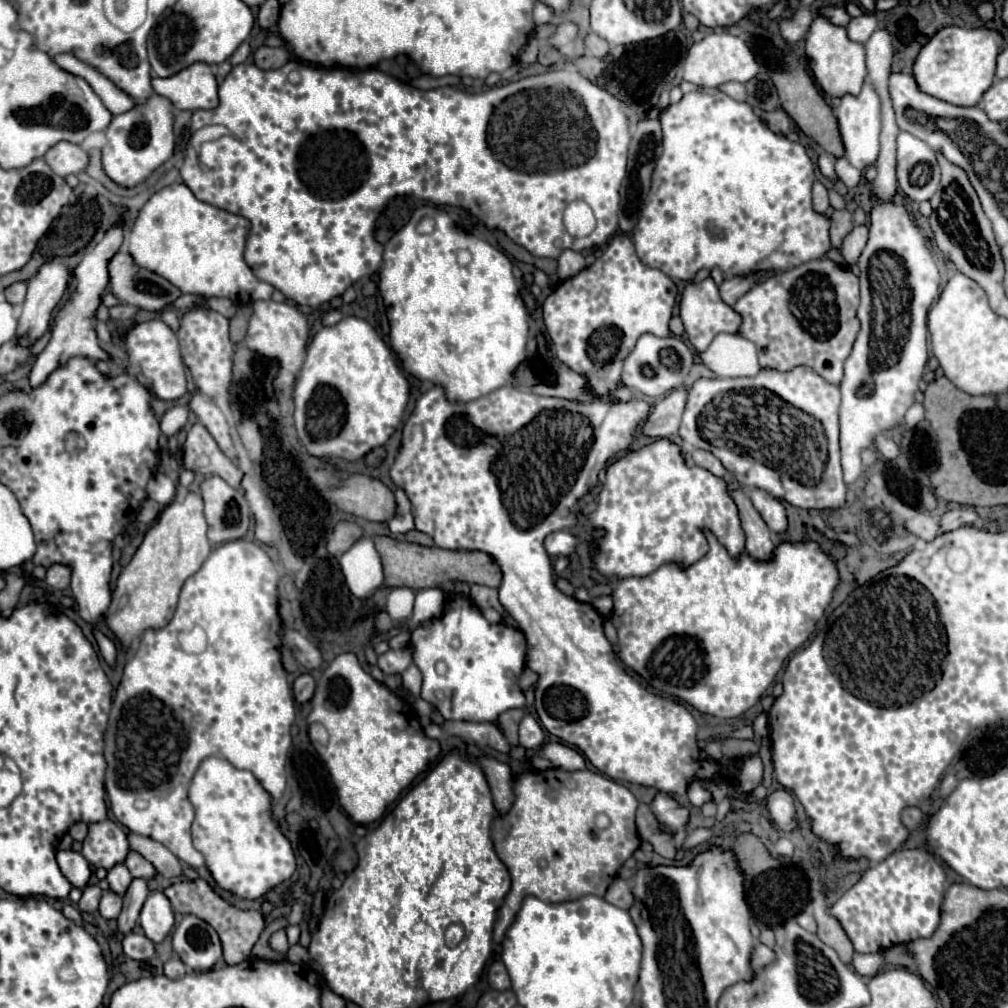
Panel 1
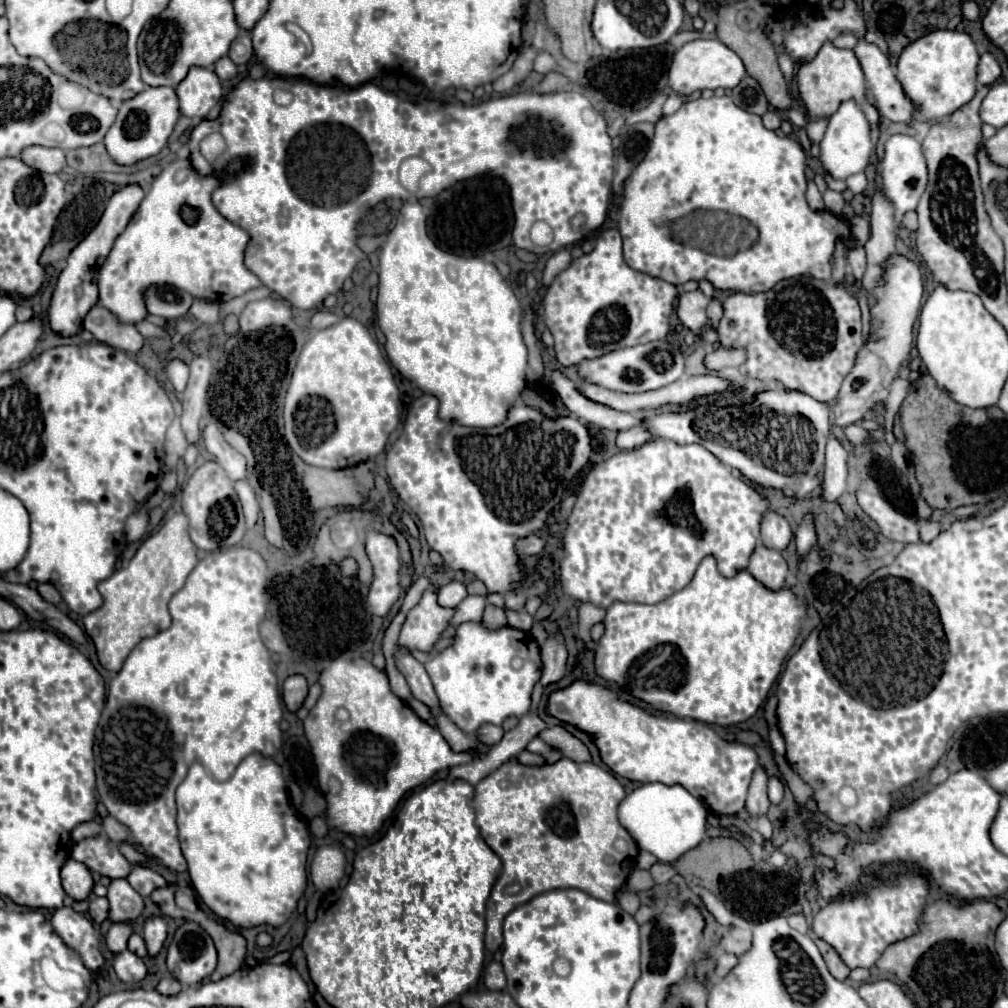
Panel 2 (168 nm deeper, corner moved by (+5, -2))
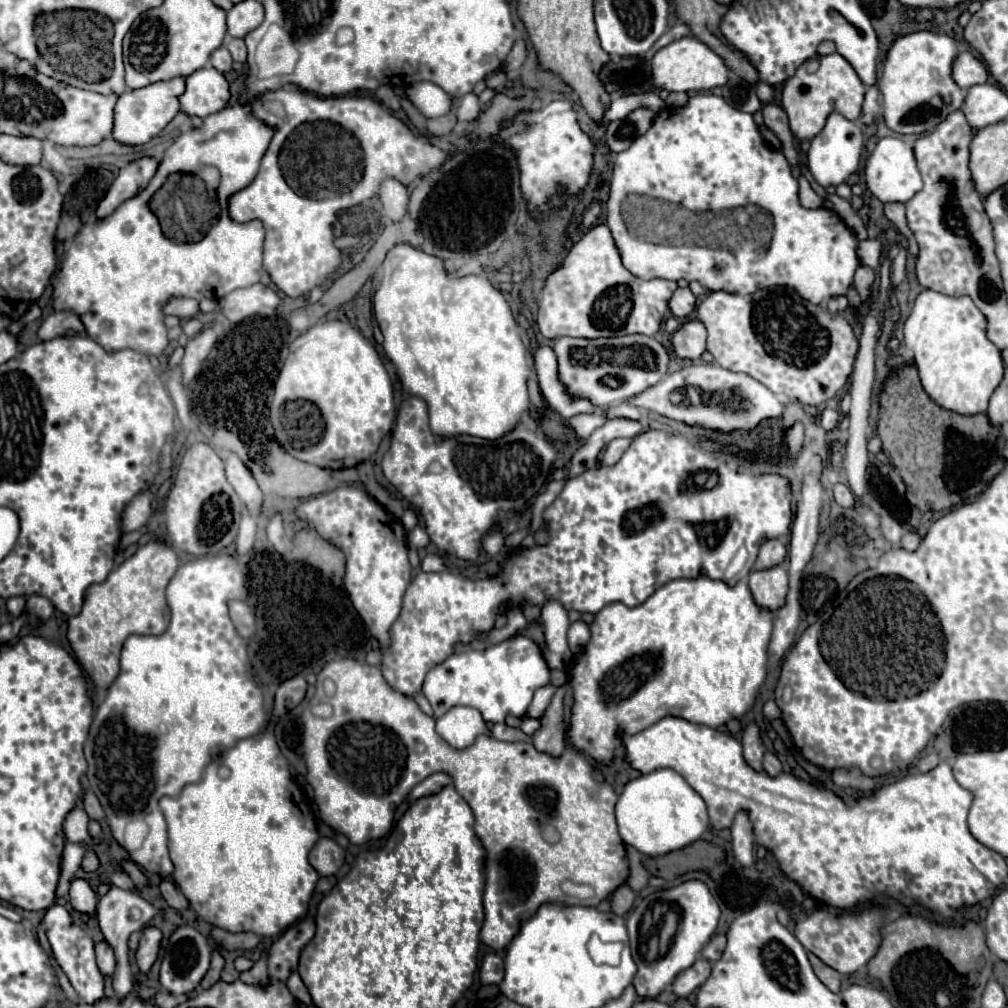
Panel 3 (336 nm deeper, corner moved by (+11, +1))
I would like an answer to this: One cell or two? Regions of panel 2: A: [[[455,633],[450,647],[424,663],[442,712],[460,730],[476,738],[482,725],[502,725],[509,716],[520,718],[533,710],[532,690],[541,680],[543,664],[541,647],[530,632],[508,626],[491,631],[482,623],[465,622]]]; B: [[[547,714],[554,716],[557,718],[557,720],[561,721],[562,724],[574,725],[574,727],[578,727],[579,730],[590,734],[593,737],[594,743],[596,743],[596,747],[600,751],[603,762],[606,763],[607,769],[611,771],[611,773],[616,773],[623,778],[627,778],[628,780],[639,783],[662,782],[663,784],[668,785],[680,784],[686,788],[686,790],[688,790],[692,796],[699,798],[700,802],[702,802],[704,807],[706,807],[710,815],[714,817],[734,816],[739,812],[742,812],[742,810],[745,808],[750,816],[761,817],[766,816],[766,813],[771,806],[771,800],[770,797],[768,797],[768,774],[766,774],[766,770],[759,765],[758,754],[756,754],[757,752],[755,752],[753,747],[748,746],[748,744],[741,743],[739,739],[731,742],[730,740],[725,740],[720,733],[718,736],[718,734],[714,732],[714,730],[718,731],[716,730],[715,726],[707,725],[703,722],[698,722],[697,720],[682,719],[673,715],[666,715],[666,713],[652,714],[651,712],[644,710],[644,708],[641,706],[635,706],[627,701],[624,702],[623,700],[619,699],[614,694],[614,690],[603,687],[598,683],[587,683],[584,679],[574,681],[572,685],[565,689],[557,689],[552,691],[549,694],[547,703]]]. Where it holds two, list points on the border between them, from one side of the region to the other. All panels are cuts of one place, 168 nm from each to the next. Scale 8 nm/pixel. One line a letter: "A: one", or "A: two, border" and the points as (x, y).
A: one
B: two, border (758, 764), (748, 784), (744, 802), (745, 807)

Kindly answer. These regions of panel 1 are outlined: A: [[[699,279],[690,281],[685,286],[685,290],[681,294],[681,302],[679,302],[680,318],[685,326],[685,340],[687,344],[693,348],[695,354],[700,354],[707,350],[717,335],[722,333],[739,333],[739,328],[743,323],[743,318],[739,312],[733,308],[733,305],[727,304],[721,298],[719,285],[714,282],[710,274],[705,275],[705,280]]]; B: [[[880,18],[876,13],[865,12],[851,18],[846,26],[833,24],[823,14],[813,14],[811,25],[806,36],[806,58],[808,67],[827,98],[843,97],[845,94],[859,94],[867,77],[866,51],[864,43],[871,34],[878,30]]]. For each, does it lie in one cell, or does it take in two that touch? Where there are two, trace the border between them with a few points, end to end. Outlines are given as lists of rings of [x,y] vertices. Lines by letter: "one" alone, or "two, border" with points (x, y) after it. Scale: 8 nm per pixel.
A: one
B: two, border (846, 25), (847, 36), (851, 40), (863, 44)

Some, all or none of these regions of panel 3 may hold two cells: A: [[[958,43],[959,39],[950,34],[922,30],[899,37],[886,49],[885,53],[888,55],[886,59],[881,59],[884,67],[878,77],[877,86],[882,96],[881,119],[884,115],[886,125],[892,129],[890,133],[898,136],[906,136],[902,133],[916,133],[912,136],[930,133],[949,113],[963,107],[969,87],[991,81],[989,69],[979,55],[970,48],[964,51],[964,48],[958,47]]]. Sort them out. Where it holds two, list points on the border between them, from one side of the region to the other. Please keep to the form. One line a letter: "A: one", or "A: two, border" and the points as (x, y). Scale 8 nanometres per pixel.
A: two, border (960, 48), (953, 61), (951, 75), (953, 80), (965, 90)

